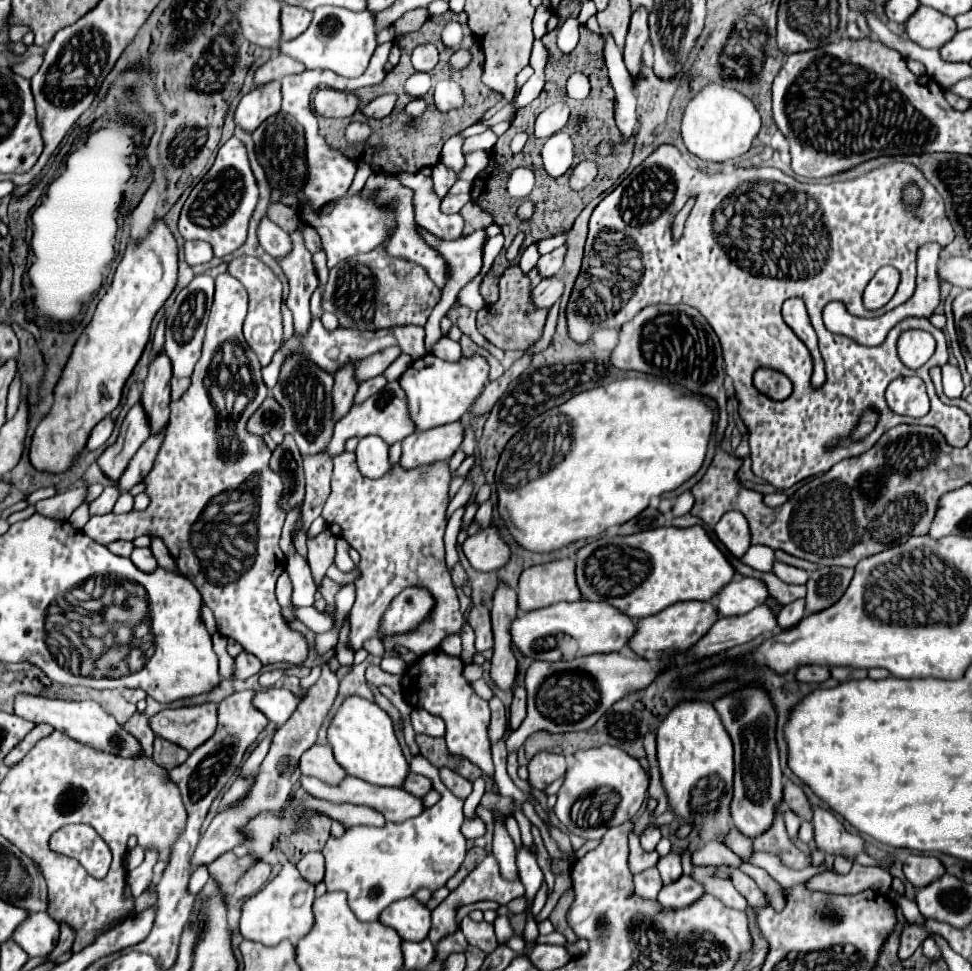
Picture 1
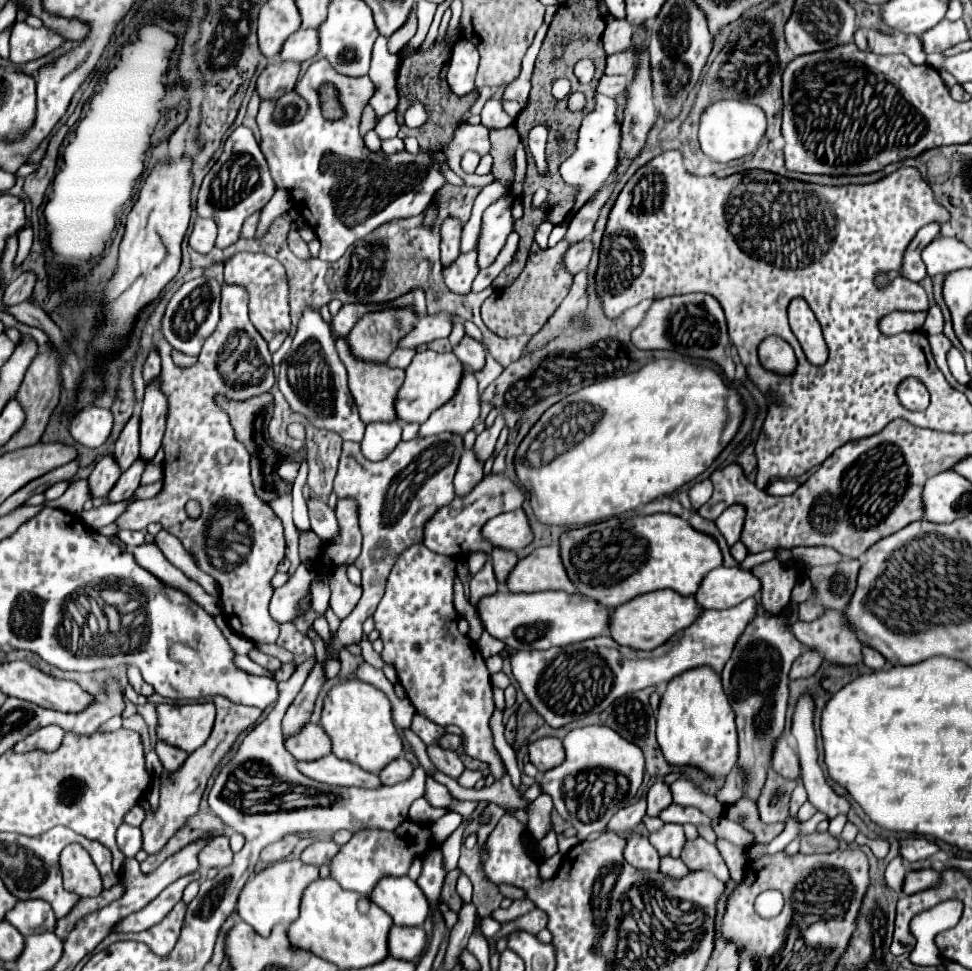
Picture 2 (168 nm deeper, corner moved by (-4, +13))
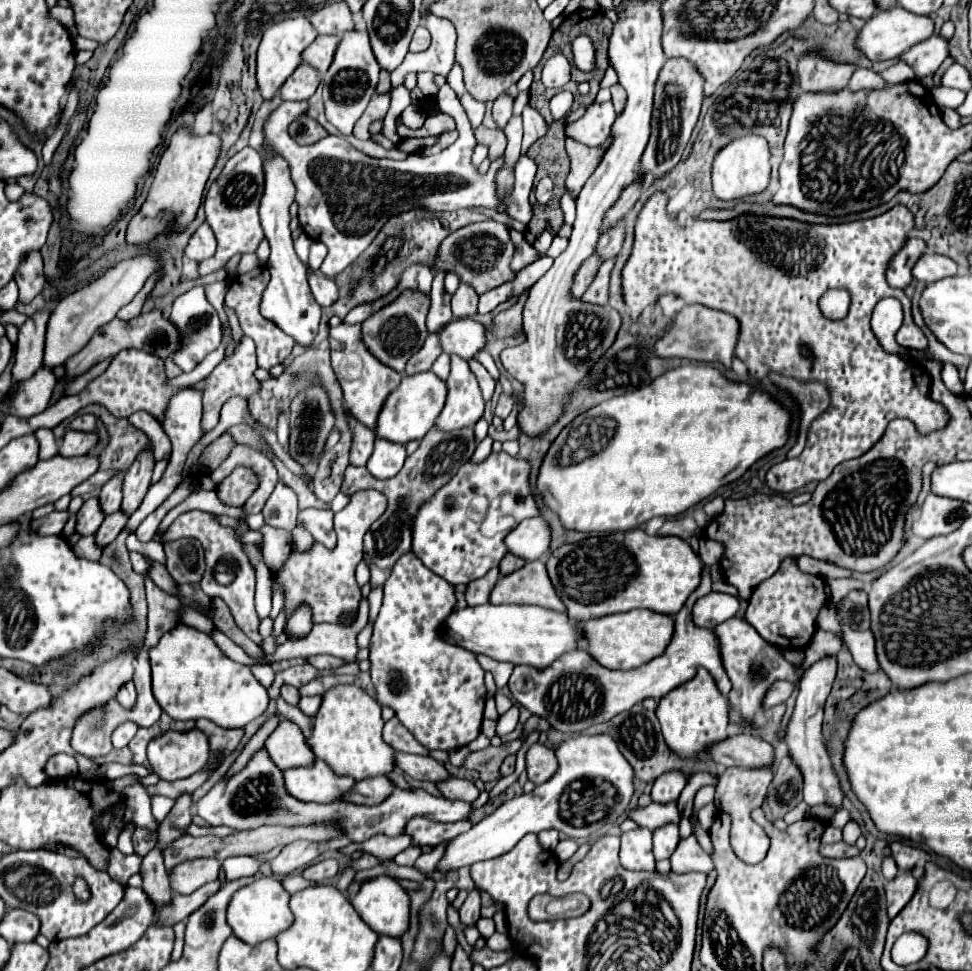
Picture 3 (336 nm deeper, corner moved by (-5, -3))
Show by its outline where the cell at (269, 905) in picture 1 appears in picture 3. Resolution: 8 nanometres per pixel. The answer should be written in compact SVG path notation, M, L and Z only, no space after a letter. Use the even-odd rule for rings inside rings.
M257 878L249 886L239 888L227 906L227 924L233 930L233 936L243 940L245 944L259 944L267 938L275 938L279 932L291 926L291 910L287 908L287 900L291 896L283 890L277 878Z

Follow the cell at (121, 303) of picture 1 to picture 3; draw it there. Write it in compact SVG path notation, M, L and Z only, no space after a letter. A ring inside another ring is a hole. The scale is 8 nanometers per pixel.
M179 126L157 164L157 172L151 190L147 194L147 200L127 226L127 242L145 244L153 240L169 224L165 218L159 218L157 214L171 214L173 220L181 222L181 226L187 226L197 214L205 182L219 158L219 152L221 152L221 138L217 134L195 136L191 130L187 130L187 126Z

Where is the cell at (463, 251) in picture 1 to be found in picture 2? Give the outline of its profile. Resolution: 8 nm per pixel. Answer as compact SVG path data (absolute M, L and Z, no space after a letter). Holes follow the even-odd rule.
M508 192L484 210L478 234L478 246L476 246L478 268L486 268L496 260L502 244L506 242L506 236L512 232L514 224L514 218L510 216L512 200L514 196Z

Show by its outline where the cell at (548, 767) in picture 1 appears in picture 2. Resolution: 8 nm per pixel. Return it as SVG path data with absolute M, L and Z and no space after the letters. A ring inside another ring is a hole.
M540 738L528 746L530 762L538 768L540 774L552 770L554 766L560 766L566 758L566 750L562 740L558 738Z

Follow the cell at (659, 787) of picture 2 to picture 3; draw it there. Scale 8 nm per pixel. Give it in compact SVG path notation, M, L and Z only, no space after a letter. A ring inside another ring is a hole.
M679 770L665 772L663 776L659 776L655 780L653 790L651 790L651 798L653 798L653 802L659 802L659 804L673 802L679 798L685 784L687 784L687 778L683 772L679 772Z

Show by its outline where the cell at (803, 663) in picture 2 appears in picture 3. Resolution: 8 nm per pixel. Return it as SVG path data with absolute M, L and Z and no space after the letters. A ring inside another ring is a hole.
M779 680L773 688L767 690L765 700L763 700L763 710L773 708L775 704L785 702L785 700L791 696L791 692L793 692L793 684L791 684L791 682L785 682L785 680Z

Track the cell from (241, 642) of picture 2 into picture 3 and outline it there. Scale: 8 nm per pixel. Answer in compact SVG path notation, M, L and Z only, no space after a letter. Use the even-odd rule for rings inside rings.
M251 666L251 672L253 676L269 690L271 684L273 684L273 678L275 678L275 672L271 670L271 666Z

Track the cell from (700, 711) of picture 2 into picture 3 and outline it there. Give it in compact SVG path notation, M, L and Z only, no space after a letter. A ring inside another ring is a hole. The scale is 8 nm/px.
M697 668L697 674L689 682L681 684L681 686L673 688L669 694L665 694L659 700L655 712L657 712L661 732L663 732L667 746L671 746L671 750L679 752L679 756L687 756L687 758L701 756L709 744L721 742L729 736L727 734L729 702L717 690L713 676L705 668Z

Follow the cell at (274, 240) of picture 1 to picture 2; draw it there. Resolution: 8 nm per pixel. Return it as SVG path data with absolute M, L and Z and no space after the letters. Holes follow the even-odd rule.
M290 230L288 232L288 248L298 256L298 258L310 258L310 250L308 250L308 244L300 238L300 234L298 234L298 230Z

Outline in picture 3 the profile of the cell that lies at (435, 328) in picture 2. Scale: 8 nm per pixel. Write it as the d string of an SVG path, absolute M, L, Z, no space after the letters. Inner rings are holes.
M457 318L453 324L447 324L441 332L443 350L447 354L457 354L465 360L475 358L487 346L485 326L473 318Z

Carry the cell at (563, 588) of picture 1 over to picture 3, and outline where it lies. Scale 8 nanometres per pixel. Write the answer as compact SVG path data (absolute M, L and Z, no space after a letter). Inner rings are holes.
M543 560L527 562L517 572L501 576L491 590L491 604L535 604L547 610L565 612L563 602L553 590Z

